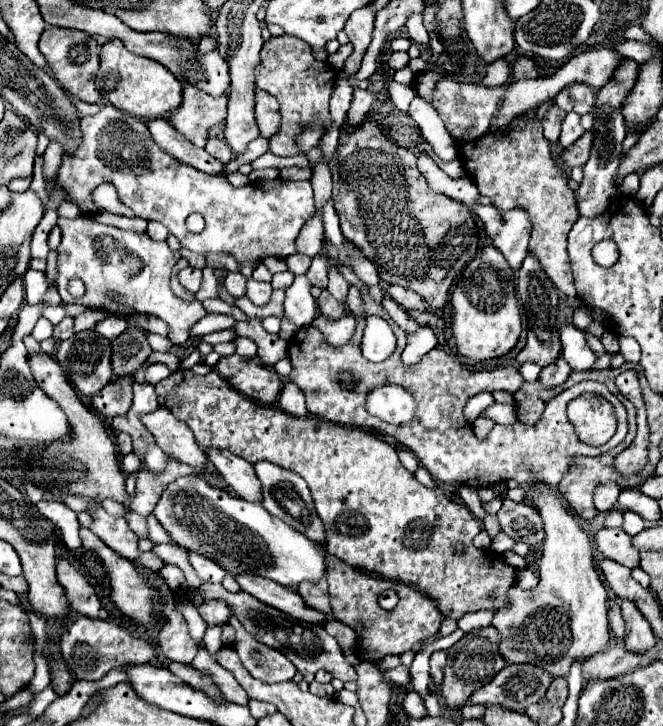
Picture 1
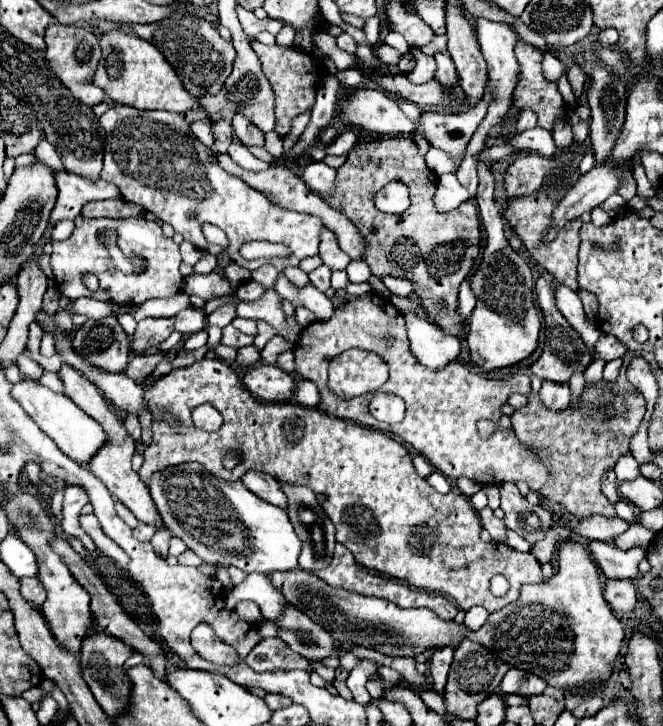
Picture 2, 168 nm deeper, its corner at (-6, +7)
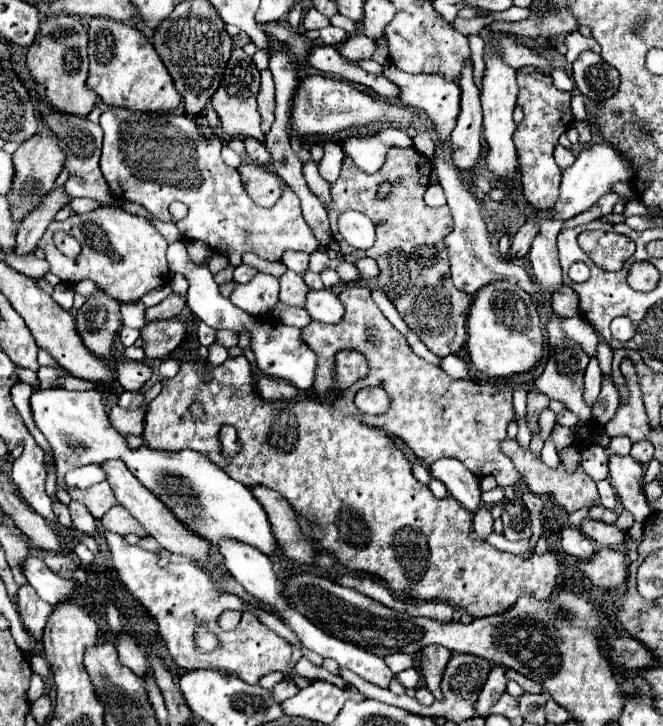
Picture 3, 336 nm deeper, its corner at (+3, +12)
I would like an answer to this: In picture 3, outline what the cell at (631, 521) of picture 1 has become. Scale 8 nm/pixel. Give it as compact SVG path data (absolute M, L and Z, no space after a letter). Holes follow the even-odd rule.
M601 480L601 482L597 482L597 490L599 490L601 506L613 510L615 504L617 504L617 496L615 496L615 488L609 484L609 480Z

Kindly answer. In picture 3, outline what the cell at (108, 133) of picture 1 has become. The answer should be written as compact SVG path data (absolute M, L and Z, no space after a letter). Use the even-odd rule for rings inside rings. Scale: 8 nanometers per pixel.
M109 108L101 114L99 124L105 132L101 172L109 182L113 196L145 206L161 222L169 222L169 204L173 200L187 204L187 216L177 222L177 228L183 238L201 240L211 248L229 250L229 262L235 266L241 264L241 256L245 252L253 252L265 260L281 260L285 250L303 250L309 254L317 250L319 244L317 240L313 240L313 232L309 232L309 226L305 224L299 196L285 184L285 192L281 194L281 200L277 200L275 206L257 206L243 188L239 172L235 168L225 166L221 158L221 136L213 134L205 138L201 134L201 128L191 118L163 112L135 112L129 108Z

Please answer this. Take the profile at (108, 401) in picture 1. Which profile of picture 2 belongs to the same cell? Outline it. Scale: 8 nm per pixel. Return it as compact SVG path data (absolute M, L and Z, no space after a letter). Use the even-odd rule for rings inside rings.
M158 353L158 355L136 355L136 357L132 357L132 361L130 361L130 365L126 367L124 373L126 373L126 377L130 377L134 381L140 381L140 379L148 377L156 369L156 365L162 361L162 357L164 357L164 353Z

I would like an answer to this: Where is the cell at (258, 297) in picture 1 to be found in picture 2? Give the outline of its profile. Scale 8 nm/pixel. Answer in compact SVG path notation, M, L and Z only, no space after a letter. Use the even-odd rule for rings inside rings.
M250 281L250 283L246 283L244 287L240 287L240 289L236 291L236 295L238 295L242 301L256 301L258 297L262 297L264 291L266 291L266 289L264 289L260 283Z

